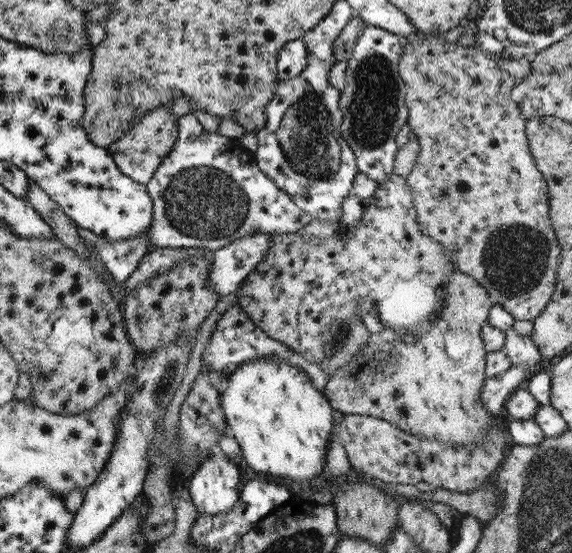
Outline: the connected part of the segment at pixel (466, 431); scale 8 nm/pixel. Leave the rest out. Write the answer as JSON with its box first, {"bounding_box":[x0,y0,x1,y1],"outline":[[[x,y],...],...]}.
{"bounding_box":[322,270,498,446],"outline":[[[457,270],[447,275],[442,293],[442,306],[438,308],[438,314],[434,316],[433,321],[429,323],[429,327],[423,331],[421,335],[409,335],[406,331],[395,331],[392,333],[389,327],[384,326],[384,329],[382,329],[380,333],[368,335],[366,342],[364,342],[364,346],[356,352],[354,360],[350,360],[348,364],[336,368],[336,372],[329,377],[326,385],[324,385],[325,391],[322,392],[323,397],[329,402],[330,407],[332,407],[334,411],[341,415],[352,414],[378,418],[387,421],[401,430],[406,430],[406,432],[414,434],[414,436],[430,439],[434,438],[434,440],[440,440],[448,444],[460,444],[460,446],[476,444],[480,442],[480,438],[486,436],[486,430],[488,430],[492,424],[496,424],[498,420],[498,416],[492,417],[492,415],[488,415],[486,409],[482,408],[479,403],[479,391],[485,380],[484,367],[486,365],[485,357],[487,354],[481,338],[481,330],[487,322],[487,313],[491,308],[492,301],[476,280],[464,273],[459,273]]]}

